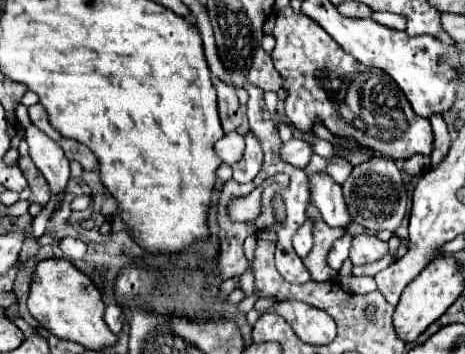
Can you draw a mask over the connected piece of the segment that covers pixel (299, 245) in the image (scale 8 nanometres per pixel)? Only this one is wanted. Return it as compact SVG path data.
M305 221L299 231L293 235L293 249L295 253L299 253L299 257L305 257L311 247L313 247L313 231L311 231L311 221Z

